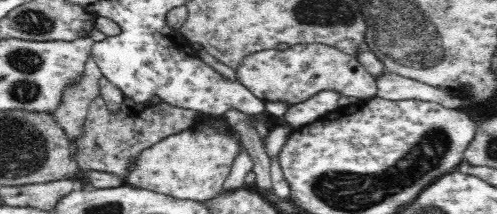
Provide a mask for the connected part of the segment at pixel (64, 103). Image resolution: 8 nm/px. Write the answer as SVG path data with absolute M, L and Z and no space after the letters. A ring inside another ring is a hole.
M90 56L84 64L81 77L62 91L61 101L53 115L72 144L83 133L89 104L101 96L99 80L102 77L98 64Z

